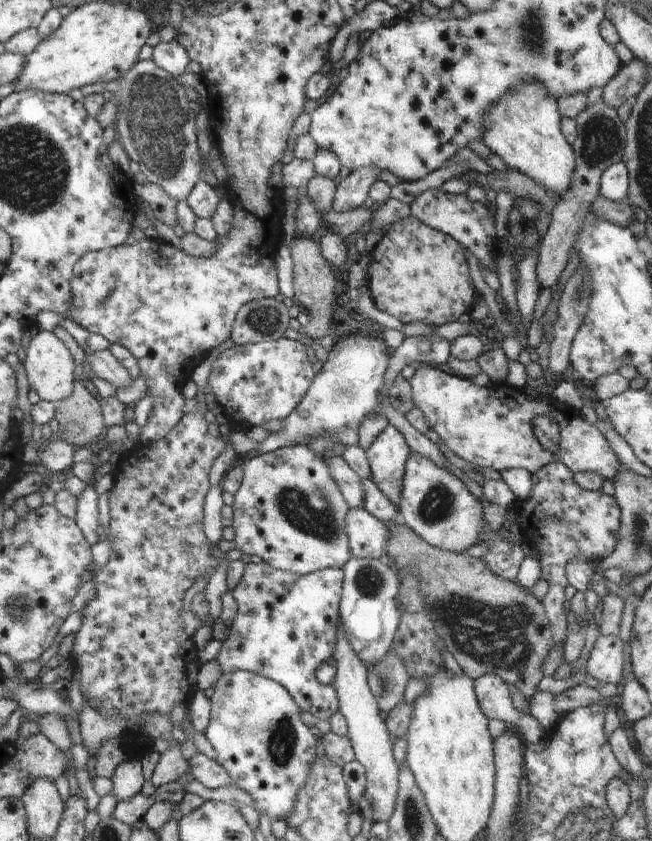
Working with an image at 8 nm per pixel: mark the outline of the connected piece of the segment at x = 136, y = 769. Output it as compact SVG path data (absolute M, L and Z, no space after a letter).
M127 758L116 767L111 780L112 794L117 800L130 800L136 793L141 792L142 784L145 782L141 762Z

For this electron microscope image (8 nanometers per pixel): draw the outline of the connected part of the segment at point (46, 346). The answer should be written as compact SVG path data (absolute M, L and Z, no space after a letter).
M36 330L28 346L24 366L30 389L34 390L42 401L57 403L72 394L75 381L74 358L62 340L52 331Z

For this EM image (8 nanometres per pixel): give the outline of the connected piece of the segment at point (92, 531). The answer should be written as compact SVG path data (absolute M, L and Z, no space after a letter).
M87 484L82 494L76 497L77 511L73 519L90 544L100 542L103 539L98 535L98 526L101 525L98 515L98 497L99 495L92 484Z

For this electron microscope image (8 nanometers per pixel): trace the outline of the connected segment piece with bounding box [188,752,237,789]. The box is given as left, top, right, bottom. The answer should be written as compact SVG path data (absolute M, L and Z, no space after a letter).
M203 753L194 754L188 762L194 778L206 788L218 789L222 786L237 786L222 765L206 757Z

